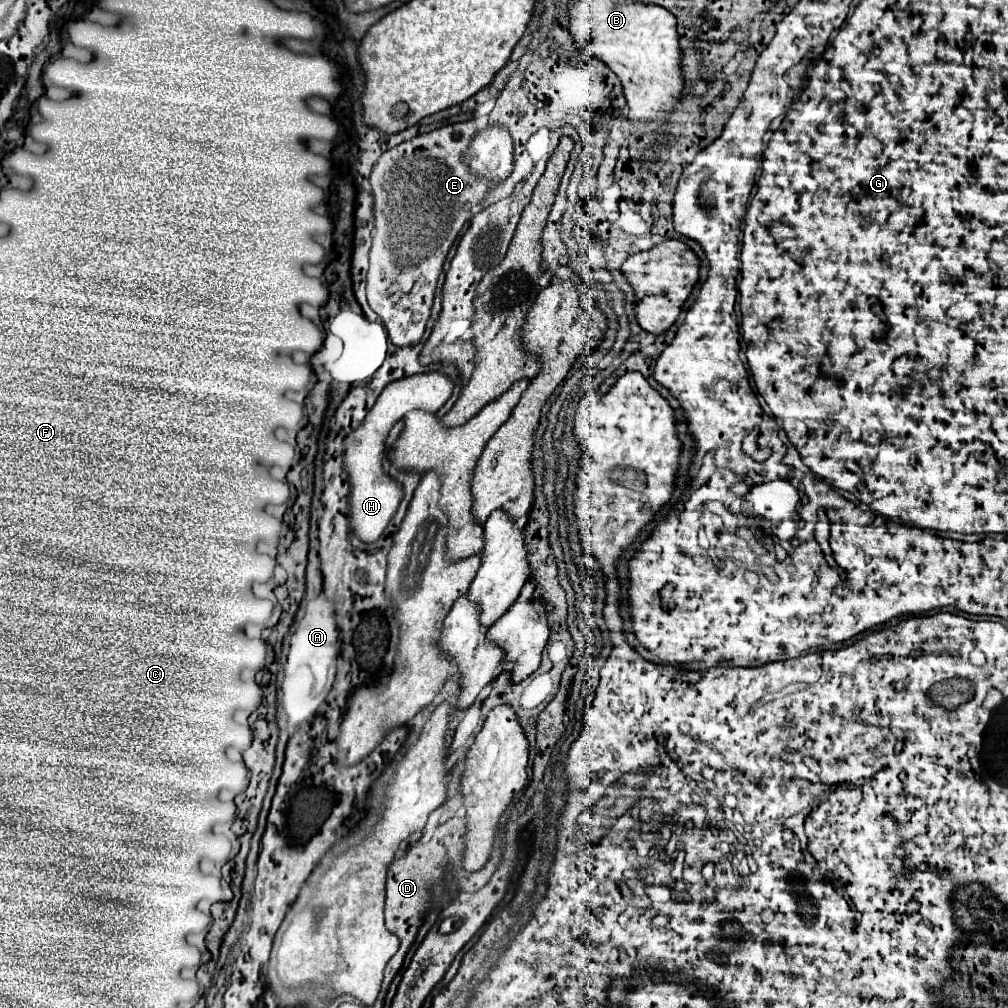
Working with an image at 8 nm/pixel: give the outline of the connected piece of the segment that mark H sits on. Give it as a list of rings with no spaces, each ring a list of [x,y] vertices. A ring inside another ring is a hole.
[[[428,371],[428,373],[416,373],[398,381],[392,381],[386,385],[386,389],[380,393],[378,401],[370,409],[370,413],[364,419],[364,425],[360,425],[354,433],[346,437],[346,453],[344,453],[344,469],[350,475],[350,521],[354,533],[366,541],[376,541],[386,525],[390,523],[394,511],[398,509],[404,489],[402,485],[390,477],[382,469],[382,461],[386,457],[386,437],[390,429],[412,409],[440,409],[452,395],[454,381],[444,375],[442,371]]]

